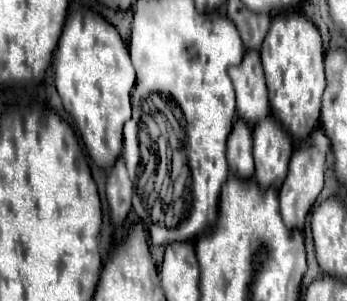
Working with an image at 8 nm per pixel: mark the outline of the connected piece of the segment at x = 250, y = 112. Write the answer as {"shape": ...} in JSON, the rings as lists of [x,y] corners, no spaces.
{"shape":[[[247,49],[241,65],[229,73],[233,77],[235,93],[237,93],[237,113],[249,125],[255,125],[261,117],[269,115],[269,99],[265,73],[261,67],[259,51]]]}

